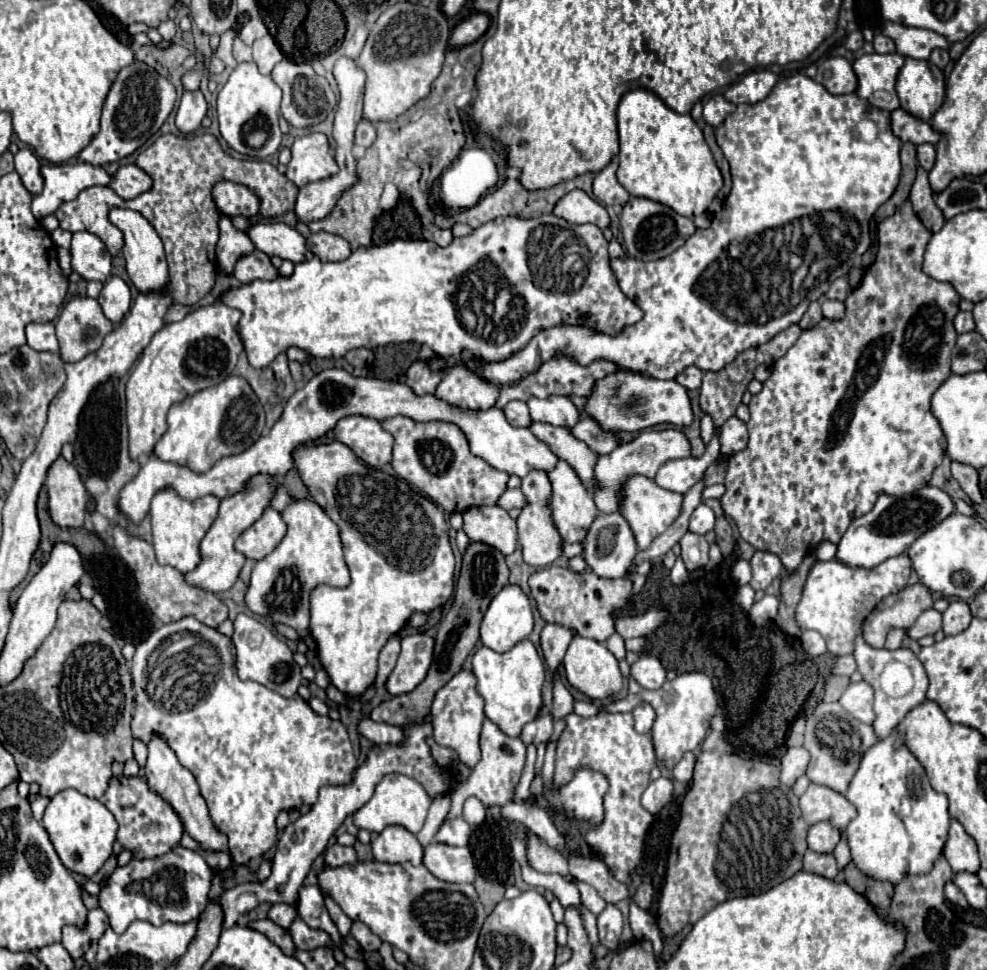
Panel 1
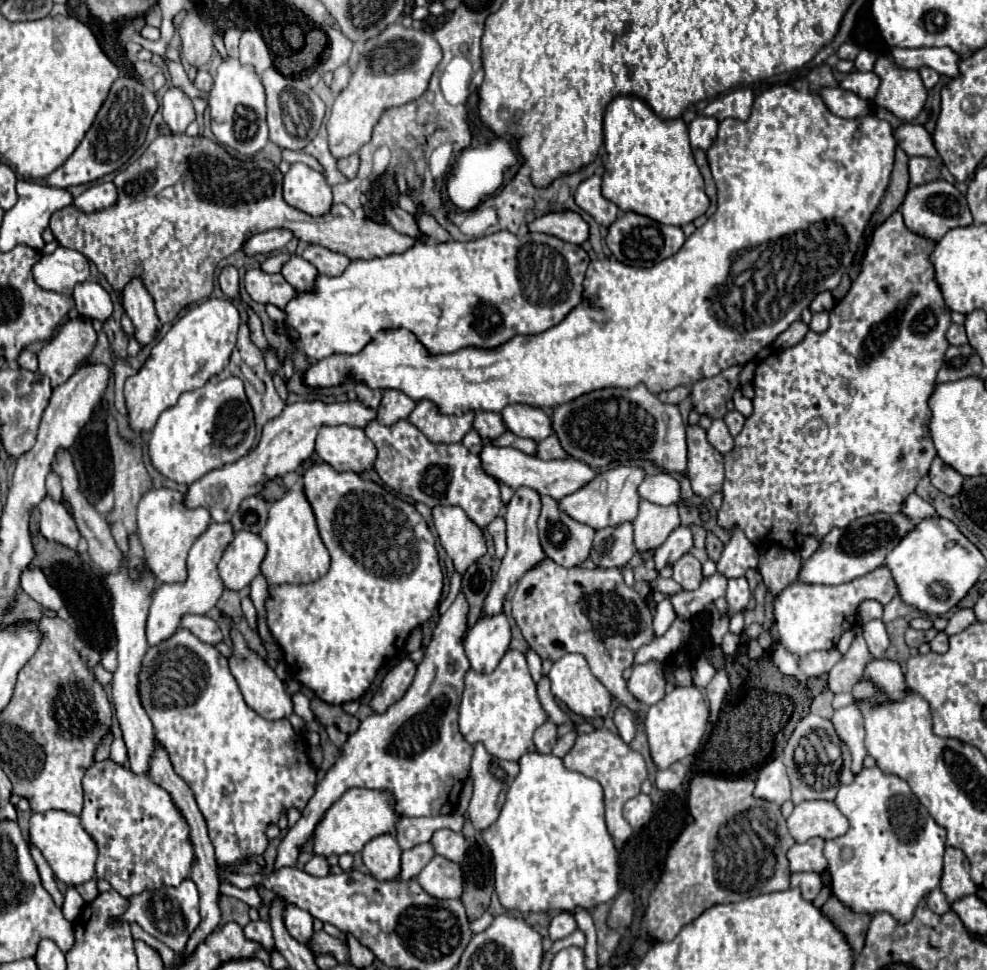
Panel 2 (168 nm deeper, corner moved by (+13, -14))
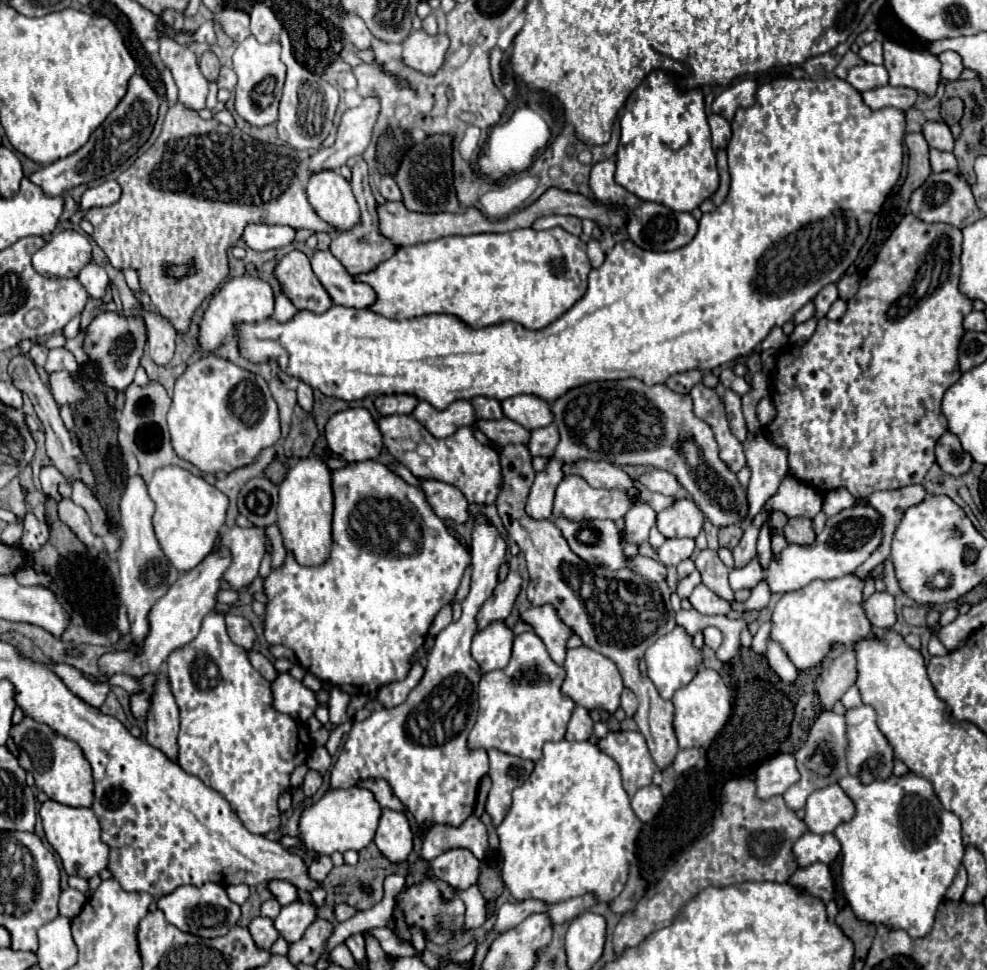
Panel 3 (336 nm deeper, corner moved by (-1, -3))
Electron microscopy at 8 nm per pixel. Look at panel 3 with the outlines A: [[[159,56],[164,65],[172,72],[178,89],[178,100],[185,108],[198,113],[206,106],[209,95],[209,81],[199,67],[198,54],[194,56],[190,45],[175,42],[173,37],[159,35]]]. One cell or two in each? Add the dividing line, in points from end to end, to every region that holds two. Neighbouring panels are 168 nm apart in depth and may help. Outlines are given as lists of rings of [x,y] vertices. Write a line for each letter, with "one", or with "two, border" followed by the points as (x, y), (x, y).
A: one

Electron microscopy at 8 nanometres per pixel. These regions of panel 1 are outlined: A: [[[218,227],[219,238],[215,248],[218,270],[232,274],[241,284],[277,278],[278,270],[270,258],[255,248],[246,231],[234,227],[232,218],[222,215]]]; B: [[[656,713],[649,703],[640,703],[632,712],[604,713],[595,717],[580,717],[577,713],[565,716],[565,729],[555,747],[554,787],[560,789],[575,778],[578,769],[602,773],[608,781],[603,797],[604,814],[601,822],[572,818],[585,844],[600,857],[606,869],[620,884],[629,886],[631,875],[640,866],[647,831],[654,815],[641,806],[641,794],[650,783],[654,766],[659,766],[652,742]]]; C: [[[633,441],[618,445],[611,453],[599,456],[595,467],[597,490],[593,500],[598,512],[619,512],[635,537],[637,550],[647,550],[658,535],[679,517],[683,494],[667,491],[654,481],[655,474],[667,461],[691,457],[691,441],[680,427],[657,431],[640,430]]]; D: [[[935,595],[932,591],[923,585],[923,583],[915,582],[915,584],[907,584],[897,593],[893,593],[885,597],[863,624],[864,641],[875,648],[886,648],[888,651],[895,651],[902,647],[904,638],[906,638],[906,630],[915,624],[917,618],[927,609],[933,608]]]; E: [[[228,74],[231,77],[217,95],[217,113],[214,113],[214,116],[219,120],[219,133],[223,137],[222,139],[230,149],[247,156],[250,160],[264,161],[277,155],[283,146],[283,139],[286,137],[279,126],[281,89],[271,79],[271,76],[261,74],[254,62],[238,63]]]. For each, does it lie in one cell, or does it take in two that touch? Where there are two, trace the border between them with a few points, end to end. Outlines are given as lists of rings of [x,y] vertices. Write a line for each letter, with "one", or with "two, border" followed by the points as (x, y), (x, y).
A: two, border (255, 248), (244, 254), (233, 265), (232, 273)
B: two, border (632, 712), (633, 727), (639, 733), (650, 734)
C: two, border (653, 479), (643, 474), (632, 474), (620, 487), (618, 511)
D: two, border (905, 630), (894, 627), (886, 635), (883, 643), (884, 647)
E: one

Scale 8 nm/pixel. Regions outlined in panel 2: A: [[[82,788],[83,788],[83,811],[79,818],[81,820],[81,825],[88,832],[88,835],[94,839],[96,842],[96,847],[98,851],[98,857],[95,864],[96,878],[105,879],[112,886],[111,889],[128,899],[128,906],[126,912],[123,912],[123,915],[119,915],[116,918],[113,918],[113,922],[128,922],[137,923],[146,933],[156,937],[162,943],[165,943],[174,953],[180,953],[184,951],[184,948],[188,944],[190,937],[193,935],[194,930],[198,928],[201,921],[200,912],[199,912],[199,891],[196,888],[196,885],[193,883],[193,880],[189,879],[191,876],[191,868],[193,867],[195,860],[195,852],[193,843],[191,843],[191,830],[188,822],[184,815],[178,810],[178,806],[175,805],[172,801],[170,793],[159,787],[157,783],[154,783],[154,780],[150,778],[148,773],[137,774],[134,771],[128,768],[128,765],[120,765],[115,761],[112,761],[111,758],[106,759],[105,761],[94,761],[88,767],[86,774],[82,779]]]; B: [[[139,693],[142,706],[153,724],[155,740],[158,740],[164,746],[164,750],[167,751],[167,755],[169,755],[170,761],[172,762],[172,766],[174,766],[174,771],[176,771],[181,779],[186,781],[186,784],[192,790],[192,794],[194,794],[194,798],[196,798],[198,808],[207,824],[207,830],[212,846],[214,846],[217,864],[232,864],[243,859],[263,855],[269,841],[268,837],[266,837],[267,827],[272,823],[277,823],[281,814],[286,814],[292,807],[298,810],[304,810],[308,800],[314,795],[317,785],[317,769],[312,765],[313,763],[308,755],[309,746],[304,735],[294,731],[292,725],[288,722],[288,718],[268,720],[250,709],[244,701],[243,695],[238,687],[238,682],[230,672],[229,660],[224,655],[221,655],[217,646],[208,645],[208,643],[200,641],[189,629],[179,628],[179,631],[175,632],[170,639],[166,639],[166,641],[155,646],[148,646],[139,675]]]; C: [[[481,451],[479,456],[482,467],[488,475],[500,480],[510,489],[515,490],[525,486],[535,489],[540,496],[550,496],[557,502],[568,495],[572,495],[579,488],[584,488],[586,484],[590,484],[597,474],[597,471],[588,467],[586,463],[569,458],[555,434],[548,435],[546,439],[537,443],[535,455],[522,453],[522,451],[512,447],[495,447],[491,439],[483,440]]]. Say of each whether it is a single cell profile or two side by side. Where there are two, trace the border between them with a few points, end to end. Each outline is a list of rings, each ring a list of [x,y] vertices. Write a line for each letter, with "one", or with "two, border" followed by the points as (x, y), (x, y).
A: two, border (188, 878), (177, 886), (163, 885), (153, 890), (142, 890), (128, 899)
B: one
C: two, border (534, 456), (543, 459), (568, 458)

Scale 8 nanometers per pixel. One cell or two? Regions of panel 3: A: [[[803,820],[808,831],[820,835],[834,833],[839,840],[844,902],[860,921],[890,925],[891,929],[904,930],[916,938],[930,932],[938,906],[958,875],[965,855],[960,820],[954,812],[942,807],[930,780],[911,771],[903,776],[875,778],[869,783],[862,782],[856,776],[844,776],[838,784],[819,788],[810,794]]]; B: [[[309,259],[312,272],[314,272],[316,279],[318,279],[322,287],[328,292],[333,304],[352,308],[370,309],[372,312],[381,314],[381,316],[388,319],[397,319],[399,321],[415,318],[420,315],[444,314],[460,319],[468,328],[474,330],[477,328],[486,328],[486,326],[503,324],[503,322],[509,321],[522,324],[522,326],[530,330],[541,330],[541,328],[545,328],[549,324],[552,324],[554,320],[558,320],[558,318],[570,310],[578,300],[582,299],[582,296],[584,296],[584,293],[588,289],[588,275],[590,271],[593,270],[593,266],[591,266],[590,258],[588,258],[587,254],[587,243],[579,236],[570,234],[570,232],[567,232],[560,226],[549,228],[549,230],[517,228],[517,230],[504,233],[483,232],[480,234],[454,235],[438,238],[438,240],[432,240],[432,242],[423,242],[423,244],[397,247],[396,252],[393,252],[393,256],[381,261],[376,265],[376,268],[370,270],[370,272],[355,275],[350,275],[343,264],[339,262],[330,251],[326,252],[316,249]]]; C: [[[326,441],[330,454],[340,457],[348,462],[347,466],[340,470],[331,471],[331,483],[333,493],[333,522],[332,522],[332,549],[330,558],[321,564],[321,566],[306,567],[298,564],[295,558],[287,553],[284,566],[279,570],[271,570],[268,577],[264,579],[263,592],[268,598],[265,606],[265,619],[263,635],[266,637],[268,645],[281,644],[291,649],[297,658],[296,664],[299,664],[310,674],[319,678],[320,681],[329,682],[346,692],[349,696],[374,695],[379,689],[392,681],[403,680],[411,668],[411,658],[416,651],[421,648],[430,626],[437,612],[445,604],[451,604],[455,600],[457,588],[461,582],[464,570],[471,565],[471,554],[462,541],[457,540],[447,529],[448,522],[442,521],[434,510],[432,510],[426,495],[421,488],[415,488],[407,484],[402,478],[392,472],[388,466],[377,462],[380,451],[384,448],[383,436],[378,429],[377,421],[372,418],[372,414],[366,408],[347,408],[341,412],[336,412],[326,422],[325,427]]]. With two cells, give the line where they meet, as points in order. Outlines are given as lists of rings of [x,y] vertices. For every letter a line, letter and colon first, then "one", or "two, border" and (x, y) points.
A: two, border (838, 784), (851, 799), (855, 812), (848, 821), (843, 821), (833, 832)
B: two, border (353, 275), (352, 277), (357, 282), (363, 282), (370, 287), (375, 295), (369, 308)
C: two, border (375, 461), (367, 459), (348, 463)

